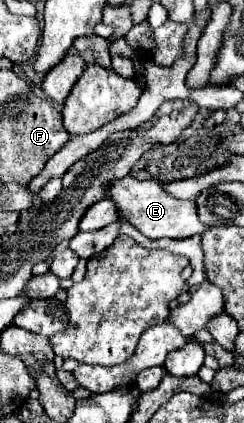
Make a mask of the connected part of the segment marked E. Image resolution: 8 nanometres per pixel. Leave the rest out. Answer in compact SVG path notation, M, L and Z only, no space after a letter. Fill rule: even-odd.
M126 176L124 180L116 182L108 198L116 200L116 206L120 206L120 216L124 216L132 226L136 226L144 236L158 240L158 238L190 238L196 234L204 234L210 226L200 222L196 200L178 200L172 194L166 192L164 184L160 180L136 180L132 176Z

